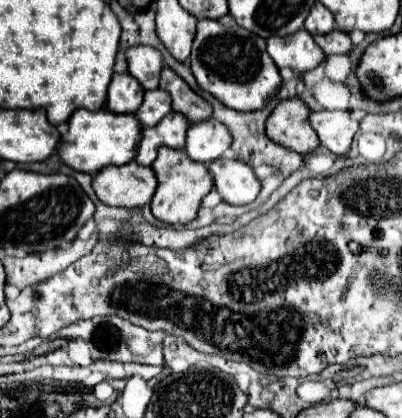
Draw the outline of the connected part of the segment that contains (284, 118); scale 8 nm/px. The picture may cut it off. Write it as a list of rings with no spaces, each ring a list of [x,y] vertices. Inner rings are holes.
[[[298,98],[282,100],[266,120],[266,134],[270,140],[300,152],[310,154],[320,146],[318,134],[312,130],[310,122],[310,108]]]

